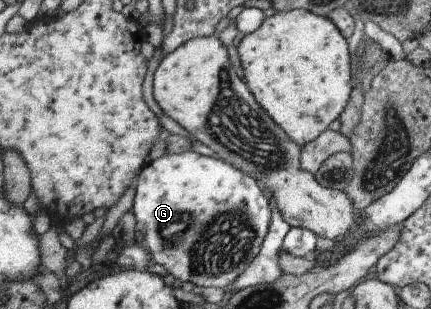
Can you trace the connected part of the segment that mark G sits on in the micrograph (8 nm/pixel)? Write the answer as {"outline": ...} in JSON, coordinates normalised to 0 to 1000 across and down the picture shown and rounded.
{"outline":[[[432,489],[383,495],[336,534],[318,576],[304,680],[316,709],[318,770],[353,816],[357,854],[374,858],[408,909],[445,913],[471,932],[497,926],[531,948],[552,893],[571,880],[610,803],[631,725],[629,650],[617,615],[580,563],[510,511]]]}

